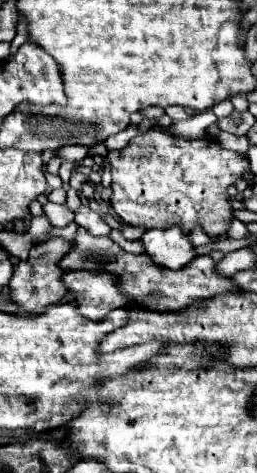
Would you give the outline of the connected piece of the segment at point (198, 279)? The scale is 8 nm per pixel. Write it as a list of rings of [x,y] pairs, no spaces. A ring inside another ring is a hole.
[[[85,228],[77,230],[75,246],[61,260],[61,266],[65,270],[93,270],[93,272],[95,270],[107,270],[111,274],[117,274],[125,294],[129,294],[129,300],[139,302],[143,308],[157,306],[159,310],[183,310],[183,308],[189,308],[191,304],[201,306],[201,302],[207,302],[209,298],[213,298],[217,294],[237,292],[235,282],[217,272],[217,262],[211,256],[197,256],[185,268],[169,270],[165,266],[157,266],[155,262],[151,262],[151,258],[147,254],[125,252],[109,236],[91,236]],[[153,290],[161,292],[159,300],[149,298],[149,294]]]

